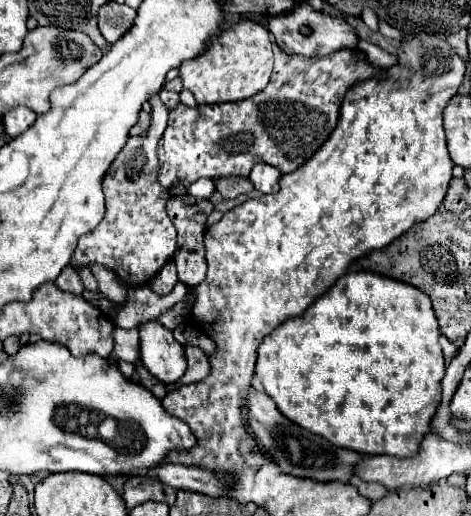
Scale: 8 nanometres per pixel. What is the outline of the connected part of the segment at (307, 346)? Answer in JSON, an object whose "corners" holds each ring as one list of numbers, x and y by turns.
{"corners":[[350,272,344,274,326,294,322,294,320,298,316,298,302,316,290,318,286,322,282,322,276,330,272,330,260,344,258,348,258,362,256,362,256,378,262,382,266,394,276,402,278,410,292,420,294,424,324,436,326,440,330,440,332,444,338,444,342,448,350,448,354,452,364,452,368,456,376,456,376,454,390,454,390,456,414,456,414,452,418,450,418,444,422,440,422,436,430,430,430,420,436,414,438,408,438,400,440,400,440,380,444,376,444,356,442,356,442,348,438,344,440,338,440,330,438,330,438,322,432,310,432,302,430,298,420,292,418,288,400,282,400,280,392,280,386,276,378,276,374,272]]}

